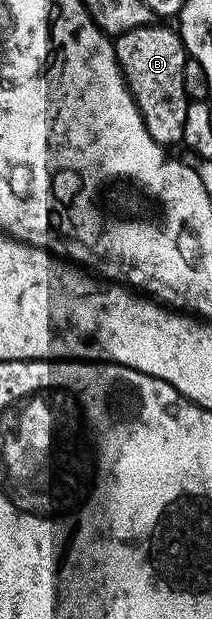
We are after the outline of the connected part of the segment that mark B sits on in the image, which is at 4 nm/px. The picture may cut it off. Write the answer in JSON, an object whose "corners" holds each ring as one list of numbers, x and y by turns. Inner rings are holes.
{"corners":[[155,26,129,29,114,36,115,56,123,70,127,87,149,129,149,137,164,145,179,145,183,143,185,113,189,102,185,93,185,61,189,56,187,47,174,26]]}

